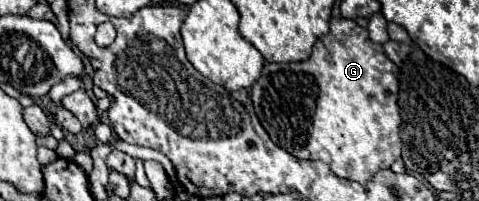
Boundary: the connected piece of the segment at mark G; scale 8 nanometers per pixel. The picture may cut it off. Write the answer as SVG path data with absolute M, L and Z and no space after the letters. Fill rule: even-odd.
M331 18L329 34L315 42L309 60L291 64L265 62L259 80L251 88L251 100L257 118L279 148L287 150L295 158L321 160L331 166L335 176L363 184L369 182L375 172L389 168L401 158L397 74L399 68L385 56L381 44L369 40L369 32L365 28L355 20Z

